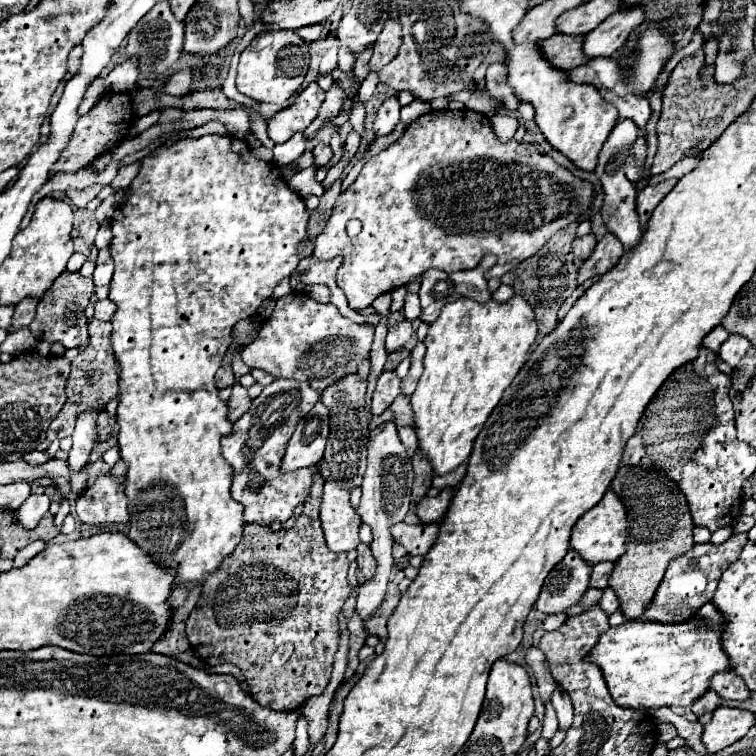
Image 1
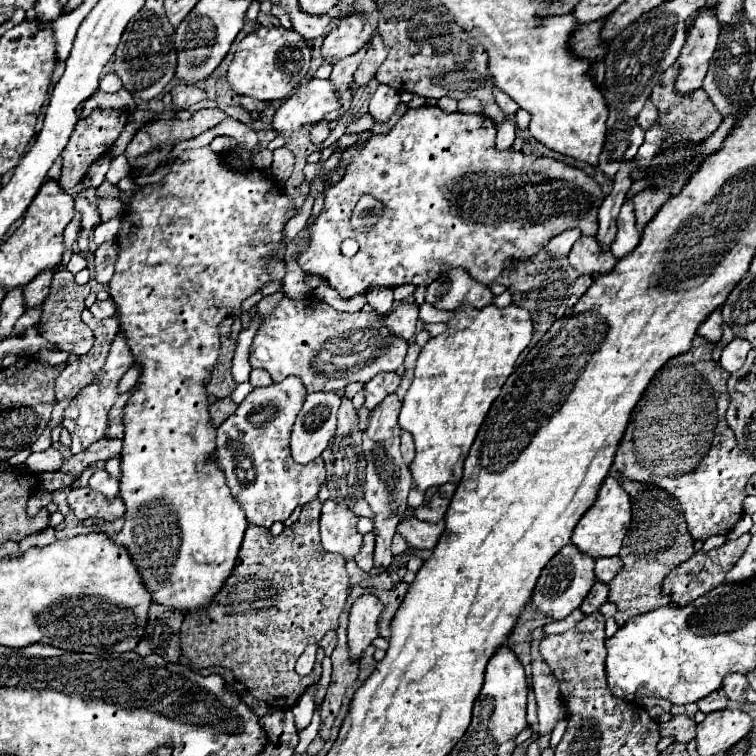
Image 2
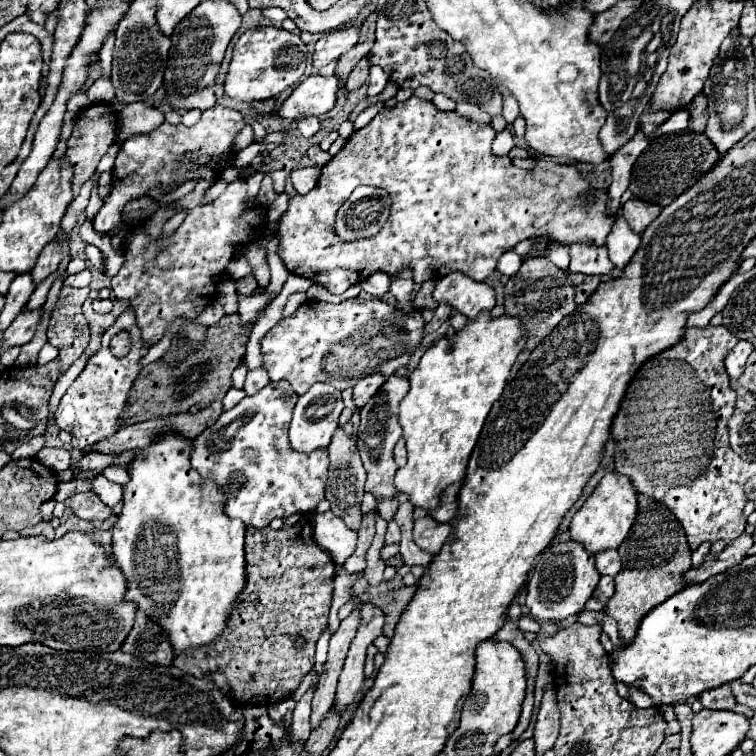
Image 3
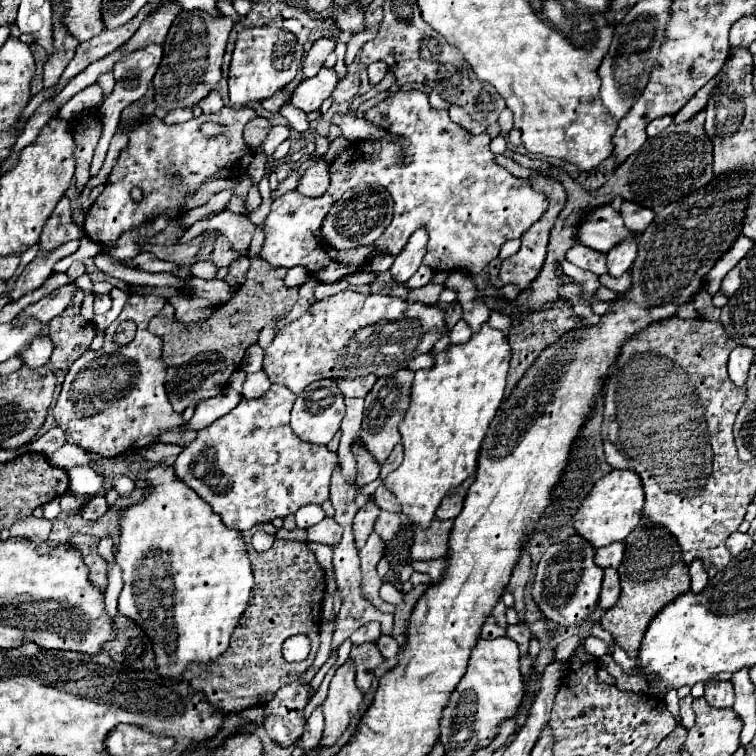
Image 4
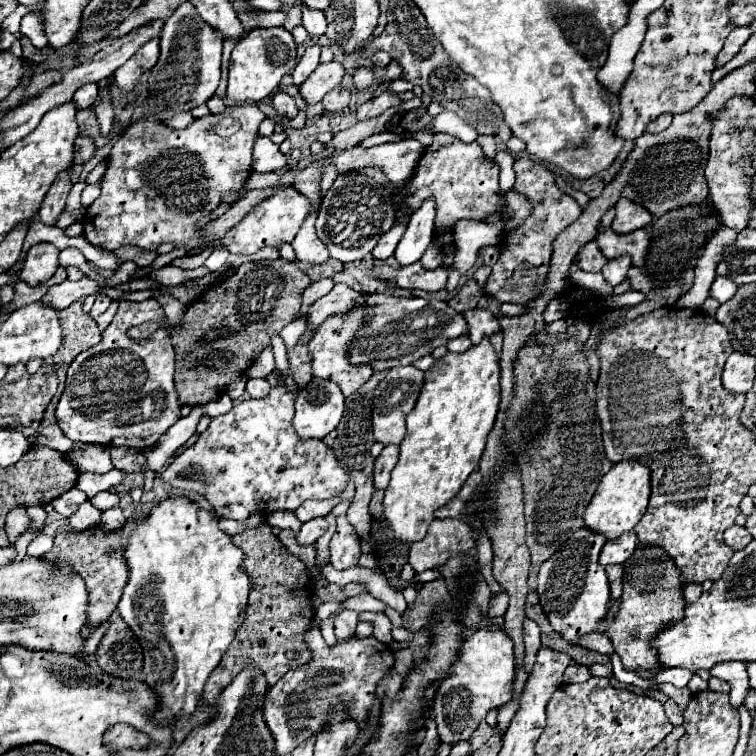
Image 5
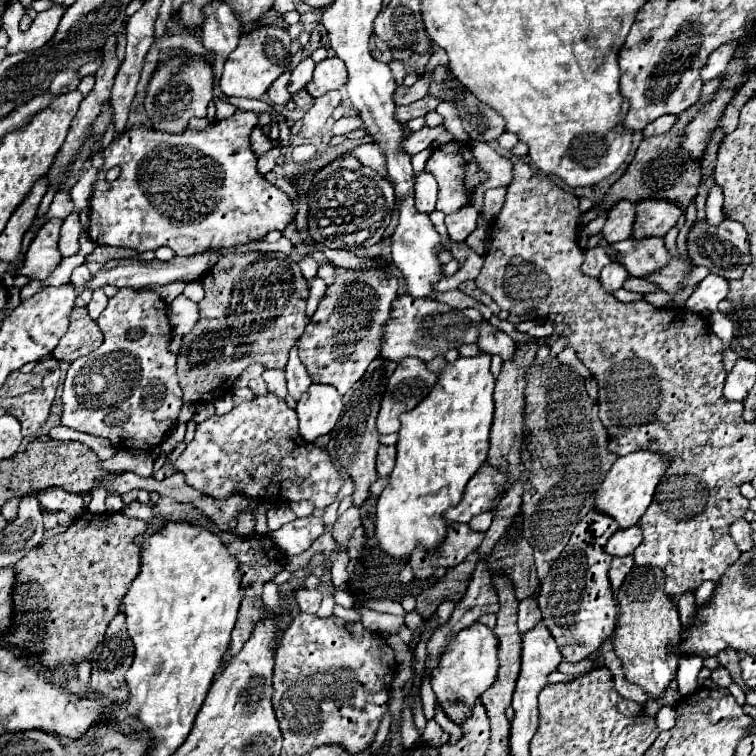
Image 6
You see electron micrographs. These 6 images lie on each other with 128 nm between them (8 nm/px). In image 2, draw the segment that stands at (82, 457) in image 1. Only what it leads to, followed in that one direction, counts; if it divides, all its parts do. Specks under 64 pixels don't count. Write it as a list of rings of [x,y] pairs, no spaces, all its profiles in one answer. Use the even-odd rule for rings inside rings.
[[[120,330],[112,344],[110,344],[110,352],[108,352],[108,358],[104,362],[104,366],[100,368],[100,372],[96,374],[96,378],[92,380],[92,384],[88,384],[86,388],[82,388],[68,404],[66,412],[64,412],[64,420],[62,420],[62,426],[70,432],[72,436],[72,454],[84,450],[86,446],[90,446],[92,442],[100,440],[106,436],[106,430],[108,430],[108,412],[110,412],[110,406],[116,402],[116,398],[120,396],[118,394],[118,384],[120,384],[120,378],[124,376],[124,372],[134,364],[134,354],[130,350],[130,346],[126,344],[126,336],[124,332]]]

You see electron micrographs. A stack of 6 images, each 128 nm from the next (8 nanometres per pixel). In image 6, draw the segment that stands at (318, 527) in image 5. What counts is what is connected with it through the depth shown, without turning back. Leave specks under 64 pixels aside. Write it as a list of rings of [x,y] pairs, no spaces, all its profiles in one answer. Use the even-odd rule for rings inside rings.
[[[306,516],[306,518],[296,518],[284,524],[282,528],[270,532],[270,538],[282,550],[282,554],[294,556],[308,550],[322,532],[324,532],[322,520]]]

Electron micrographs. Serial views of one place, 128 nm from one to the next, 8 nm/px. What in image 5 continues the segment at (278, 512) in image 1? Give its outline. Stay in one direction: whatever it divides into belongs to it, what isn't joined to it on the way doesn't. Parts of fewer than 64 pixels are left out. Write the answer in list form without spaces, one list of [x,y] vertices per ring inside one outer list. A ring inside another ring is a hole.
[[[286,386],[272,388],[266,398],[238,402],[230,412],[212,418],[210,426],[198,436],[196,444],[176,456],[172,464],[164,472],[160,472],[160,478],[176,488],[202,494],[214,508],[216,516],[234,518],[240,522],[246,520],[254,510],[260,510],[264,514],[272,510],[296,510],[304,500],[328,500],[338,496],[348,484],[348,474],[338,466],[332,448],[328,448],[322,440],[302,440],[300,436],[296,436],[296,430],[292,428],[292,416],[294,400]],[[258,442],[270,442],[266,444],[266,450],[272,452],[270,458],[242,458],[244,448],[248,450]]]

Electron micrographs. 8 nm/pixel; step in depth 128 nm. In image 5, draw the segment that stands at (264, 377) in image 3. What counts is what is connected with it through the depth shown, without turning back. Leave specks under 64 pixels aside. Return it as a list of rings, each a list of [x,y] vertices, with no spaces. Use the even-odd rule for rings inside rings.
[[[256,378],[256,380],[248,380],[246,392],[250,398],[264,398],[270,392],[270,384],[264,378]]]

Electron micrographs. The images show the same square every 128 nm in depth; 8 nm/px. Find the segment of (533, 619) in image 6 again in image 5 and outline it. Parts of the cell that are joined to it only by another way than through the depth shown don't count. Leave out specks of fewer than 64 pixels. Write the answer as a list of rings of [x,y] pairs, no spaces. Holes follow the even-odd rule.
[[[530,618],[524,620],[524,646],[526,646],[526,658],[524,658],[524,668],[526,672],[532,670],[532,660],[536,656],[536,648],[540,648],[540,630],[538,624]]]

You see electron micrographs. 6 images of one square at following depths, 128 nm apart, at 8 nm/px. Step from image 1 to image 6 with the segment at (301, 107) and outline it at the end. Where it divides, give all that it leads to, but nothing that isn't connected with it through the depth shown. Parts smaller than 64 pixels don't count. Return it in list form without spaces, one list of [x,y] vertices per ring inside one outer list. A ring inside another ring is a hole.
[[[334,56],[334,58],[326,58],[316,64],[314,78],[306,84],[306,90],[310,92],[310,96],[318,98],[330,90],[338,90],[346,82],[348,82],[348,76],[346,76],[344,62]]]

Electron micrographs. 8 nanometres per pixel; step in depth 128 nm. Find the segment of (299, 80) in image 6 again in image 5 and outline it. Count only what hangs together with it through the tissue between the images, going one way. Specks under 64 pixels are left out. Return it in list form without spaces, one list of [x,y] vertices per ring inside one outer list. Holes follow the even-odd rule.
[[[318,44],[306,48],[304,56],[300,58],[300,62],[296,64],[296,68],[294,68],[294,72],[292,72],[292,84],[300,86],[300,84],[316,70],[316,66],[320,64],[318,58],[320,58],[320,46],[318,46]]]

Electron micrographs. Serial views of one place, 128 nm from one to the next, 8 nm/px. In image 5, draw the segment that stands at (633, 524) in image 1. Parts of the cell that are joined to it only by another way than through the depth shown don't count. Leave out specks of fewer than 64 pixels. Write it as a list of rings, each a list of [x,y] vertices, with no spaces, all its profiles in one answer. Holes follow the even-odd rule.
[[[638,546],[634,556],[624,562],[624,590],[620,596],[618,614],[614,618],[610,618],[606,624],[606,634],[610,636],[610,640],[614,644],[614,652],[620,656],[626,670],[648,670],[648,672],[652,672],[652,678],[656,678],[660,672],[664,672],[664,668],[658,662],[658,654],[656,654],[656,648],[652,646],[652,642],[666,626],[672,626],[672,624],[680,622],[680,618],[684,618],[684,606],[686,606],[686,602],[684,602],[682,588],[680,588],[680,574],[676,572],[672,560],[668,560],[668,556],[664,556],[660,552],[660,548]]]

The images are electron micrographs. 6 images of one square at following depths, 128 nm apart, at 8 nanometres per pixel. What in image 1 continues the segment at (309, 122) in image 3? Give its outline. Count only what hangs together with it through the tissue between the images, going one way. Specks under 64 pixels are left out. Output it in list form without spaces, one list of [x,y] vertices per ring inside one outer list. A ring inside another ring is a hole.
[[[318,142],[318,144],[314,146],[312,154],[314,154],[314,158],[316,158],[316,160],[314,160],[316,166],[324,166],[324,164],[328,164],[328,160],[332,158],[332,150],[330,150],[330,146],[324,144],[324,142]]]

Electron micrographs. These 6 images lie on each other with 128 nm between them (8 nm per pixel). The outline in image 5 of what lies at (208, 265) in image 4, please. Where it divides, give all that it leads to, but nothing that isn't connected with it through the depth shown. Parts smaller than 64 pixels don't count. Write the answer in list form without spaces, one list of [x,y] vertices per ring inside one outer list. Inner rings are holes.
[[[207,248],[196,255],[185,255],[184,257],[173,260],[171,265],[183,269],[195,269],[204,265],[206,259],[212,254],[213,250],[213,248]]]

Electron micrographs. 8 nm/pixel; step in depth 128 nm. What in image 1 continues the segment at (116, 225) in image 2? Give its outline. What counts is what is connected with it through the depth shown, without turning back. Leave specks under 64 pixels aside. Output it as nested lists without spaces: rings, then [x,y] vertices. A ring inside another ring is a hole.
[[[102,224],[98,234],[96,234],[96,240],[94,240],[94,246],[96,248],[104,248],[110,244],[110,238],[112,238],[112,232],[110,232],[110,226],[108,224]]]

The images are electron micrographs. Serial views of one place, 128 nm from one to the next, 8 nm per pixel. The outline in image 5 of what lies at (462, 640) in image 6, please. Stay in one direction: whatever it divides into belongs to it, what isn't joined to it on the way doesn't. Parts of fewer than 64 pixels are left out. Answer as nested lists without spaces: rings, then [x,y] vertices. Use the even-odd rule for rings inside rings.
[[[480,628],[474,634],[464,638],[464,644],[458,652],[458,658],[452,664],[450,674],[440,682],[434,698],[434,720],[438,726],[440,740],[454,744],[458,740],[468,740],[480,720],[484,720],[488,708],[504,706],[512,696],[514,682],[514,656],[512,640],[508,640],[504,630],[492,632]]]

